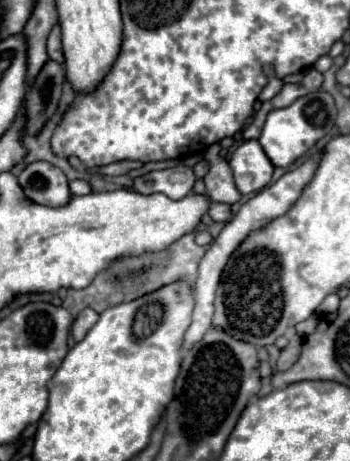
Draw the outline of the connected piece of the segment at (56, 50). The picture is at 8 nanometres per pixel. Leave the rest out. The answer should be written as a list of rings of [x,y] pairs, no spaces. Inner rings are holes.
[[[56,24],[52,30],[50,30],[50,36],[48,36],[48,56],[56,62],[64,62],[64,54],[62,54],[62,44],[60,44],[60,26]]]

